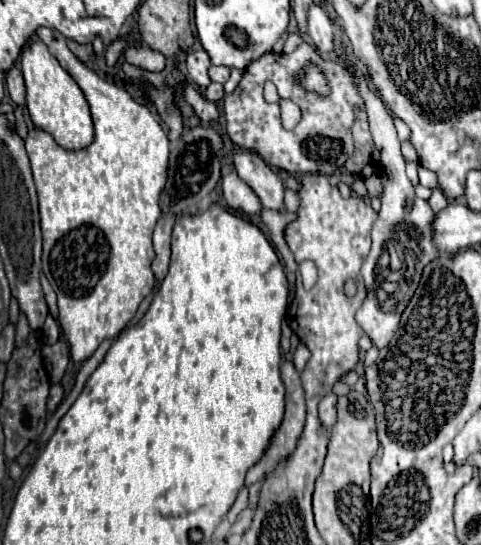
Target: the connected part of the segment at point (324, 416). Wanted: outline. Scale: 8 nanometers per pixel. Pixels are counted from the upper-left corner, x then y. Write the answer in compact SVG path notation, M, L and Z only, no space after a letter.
M326 394L324 398L322 398L322 402L320 402L320 420L322 420L322 424L330 430L334 424L336 424L336 400L338 400L338 396L336 394Z

